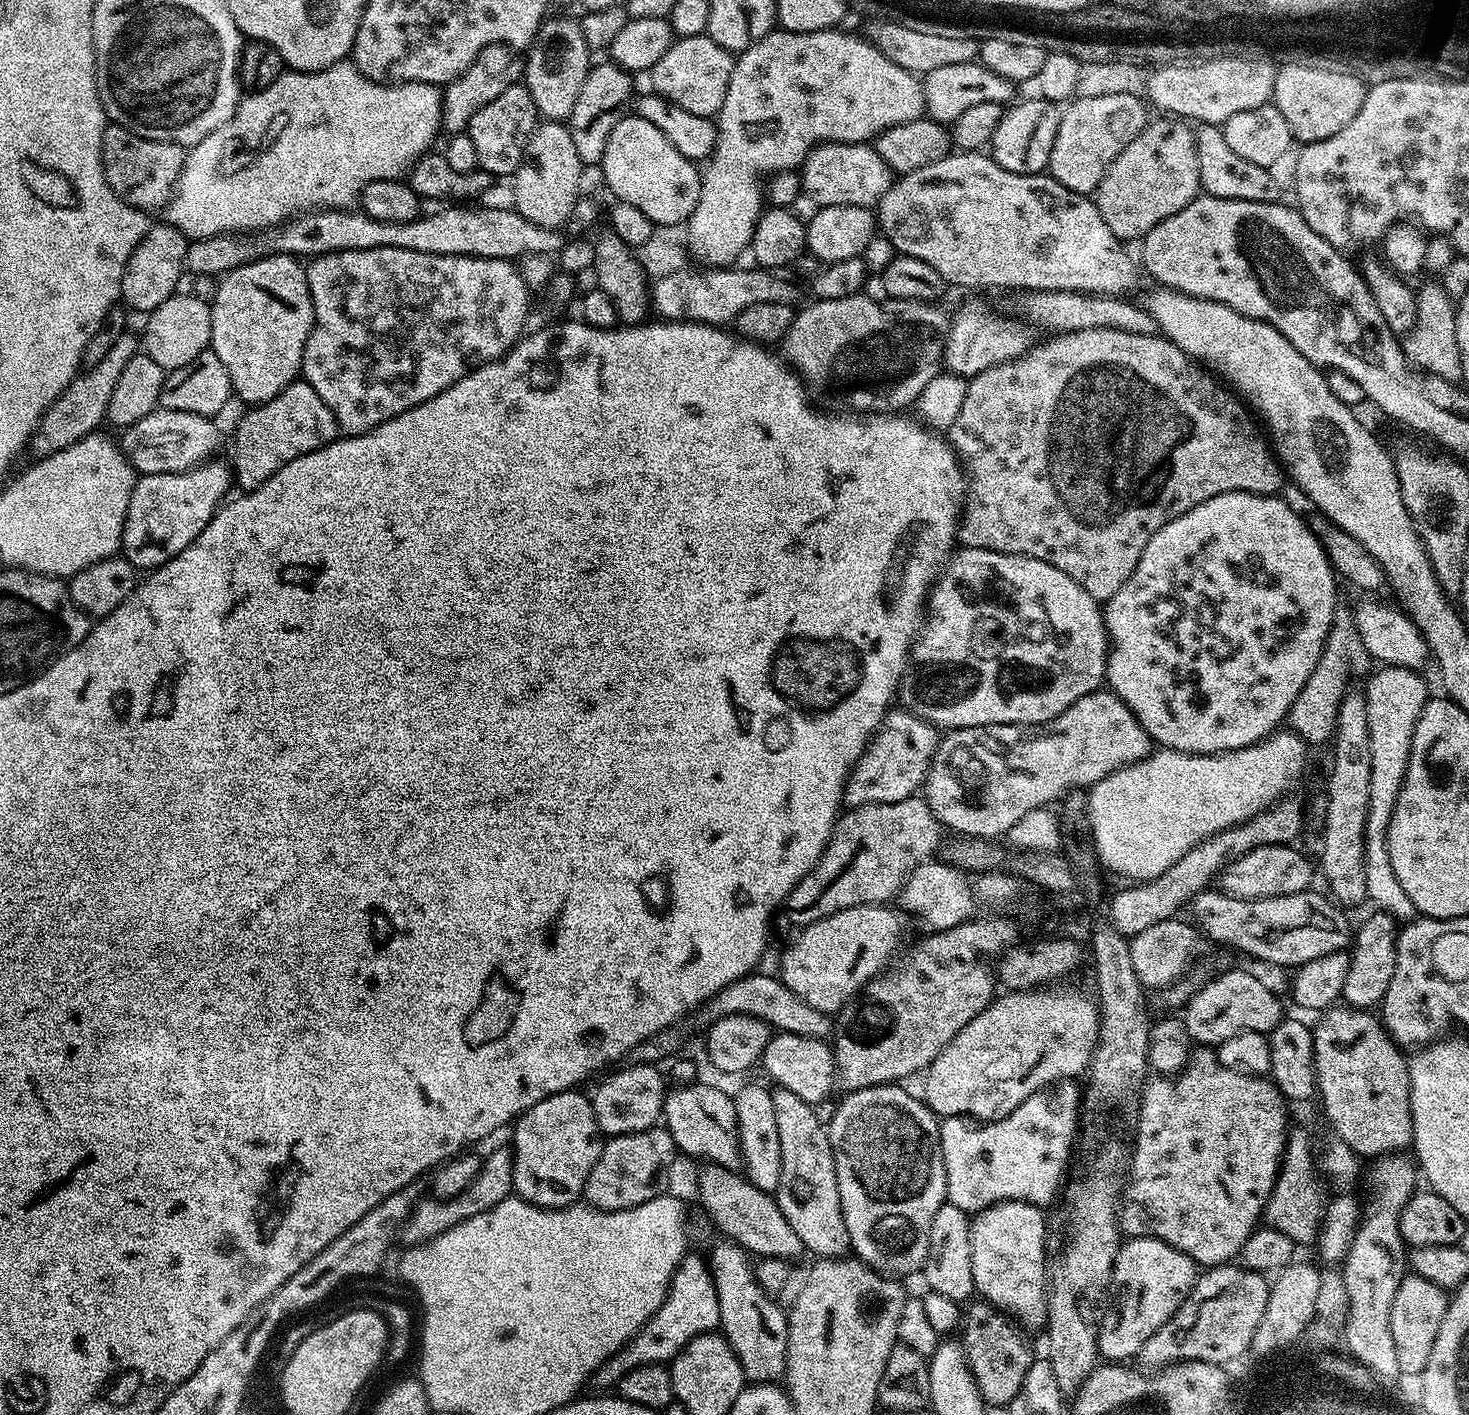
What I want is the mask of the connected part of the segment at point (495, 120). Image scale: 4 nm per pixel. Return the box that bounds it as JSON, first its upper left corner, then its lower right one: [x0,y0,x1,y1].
[467,82,538,178]

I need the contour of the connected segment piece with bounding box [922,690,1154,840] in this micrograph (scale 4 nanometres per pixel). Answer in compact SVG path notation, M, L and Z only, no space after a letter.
M1097 690L1078 698L1074 706L1044 724L987 724L945 731L932 755L922 796L945 829L953 828L961 837L1004 838L1029 812L1047 809L1069 792L1091 789L1114 770L1146 758L1153 748L1154 741L1142 730L1126 702L1111 690Z

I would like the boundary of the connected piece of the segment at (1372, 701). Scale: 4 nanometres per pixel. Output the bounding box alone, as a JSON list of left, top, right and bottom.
[1364,668,1430,922]

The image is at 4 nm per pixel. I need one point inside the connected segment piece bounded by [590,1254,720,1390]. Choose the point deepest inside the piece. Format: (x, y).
(691, 1308)

